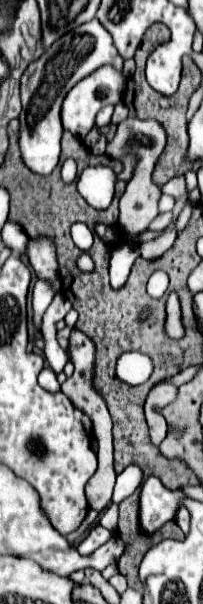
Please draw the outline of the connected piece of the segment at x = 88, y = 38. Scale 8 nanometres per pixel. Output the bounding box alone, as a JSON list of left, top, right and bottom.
[20,20,124,174]

